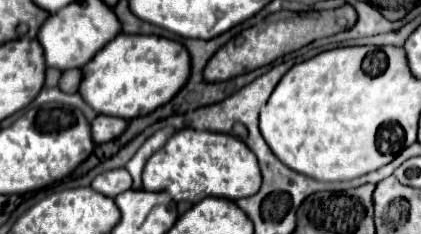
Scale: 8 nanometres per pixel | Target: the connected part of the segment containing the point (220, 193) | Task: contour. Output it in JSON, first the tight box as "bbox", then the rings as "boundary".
{"bbox":[142,127,260,203],"boundary":[[[190,127],[176,131],[172,139],[146,161],[142,173],[146,191],[166,191],[174,201],[190,203],[198,203],[204,197],[224,197],[230,201],[250,197],[260,189],[260,181],[256,155],[242,139]]]}

